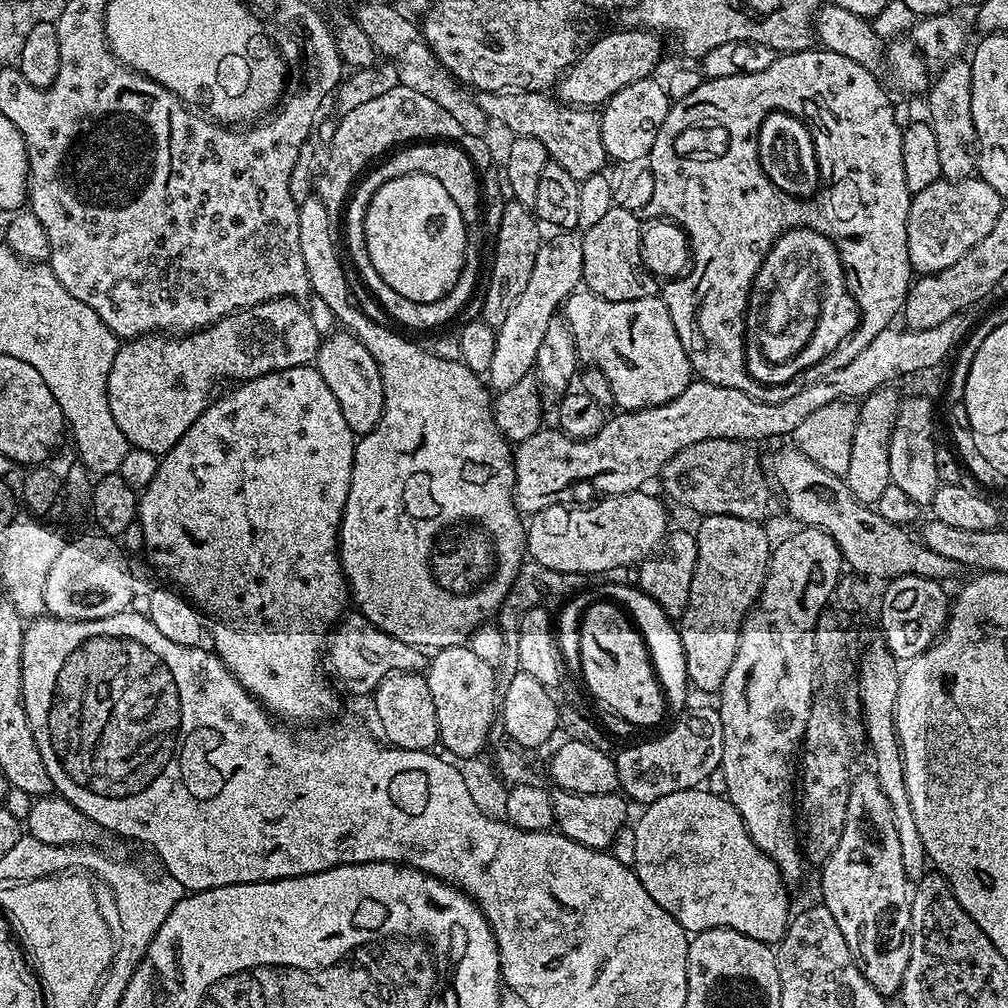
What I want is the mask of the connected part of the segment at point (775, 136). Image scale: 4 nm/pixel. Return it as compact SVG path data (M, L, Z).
M770 112L760 127L758 138L760 168L786 194L793 198L815 197L820 184L820 169L816 167L816 151L808 127L789 112Z

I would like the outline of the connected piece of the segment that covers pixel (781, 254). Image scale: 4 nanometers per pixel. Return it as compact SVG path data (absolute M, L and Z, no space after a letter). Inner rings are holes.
M794 226L788 232L784 232L766 254L762 266L752 283L752 289L756 294L748 294L748 302L754 302L754 306L748 306L752 314L744 315L744 322L750 322L750 352L756 352L760 360L764 360L766 366L774 368L774 372L792 372L796 377L801 375L801 366L796 363L811 355L812 339L819 334L824 326L826 312L830 310L832 295L826 286L826 274L824 274L824 262L820 256L840 256L831 235L823 236L812 228L800 228Z

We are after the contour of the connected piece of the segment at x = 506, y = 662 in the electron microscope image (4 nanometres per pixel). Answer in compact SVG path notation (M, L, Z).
M528 560L520 566L515 582L512 584L510 591L507 592L506 598L496 615L496 623L502 630L503 646L502 658L496 665L496 688L497 691L503 690L509 686L511 679L520 671L519 647L518 647L518 630L520 629L520 618L529 612L532 608L543 605L548 598L566 598L580 591L586 584L587 577L583 573L560 572L550 570L540 563Z

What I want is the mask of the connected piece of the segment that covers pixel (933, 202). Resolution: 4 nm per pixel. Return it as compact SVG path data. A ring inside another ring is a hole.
M941 178L932 186L926 186L926 190L915 193L906 222L906 246L913 269L917 273L927 274L954 266L954 262L958 262L958 258L962 258L970 246L982 242L982 238L994 230L1001 207L1002 198L994 186L979 178Z

